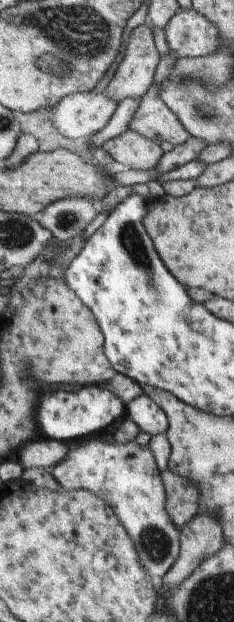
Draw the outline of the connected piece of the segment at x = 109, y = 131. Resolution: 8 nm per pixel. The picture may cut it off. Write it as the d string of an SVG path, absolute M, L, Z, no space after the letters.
M139 97L139 99L125 99L121 101L119 107L115 109L115 113L113 113L113 117L111 117L109 123L101 131L94 133L89 138L91 147L101 149L103 148L103 143L107 143L107 141L115 139L117 135L126 132L129 123L131 123L131 119L135 115L135 111L139 109L141 100L142 98Z

